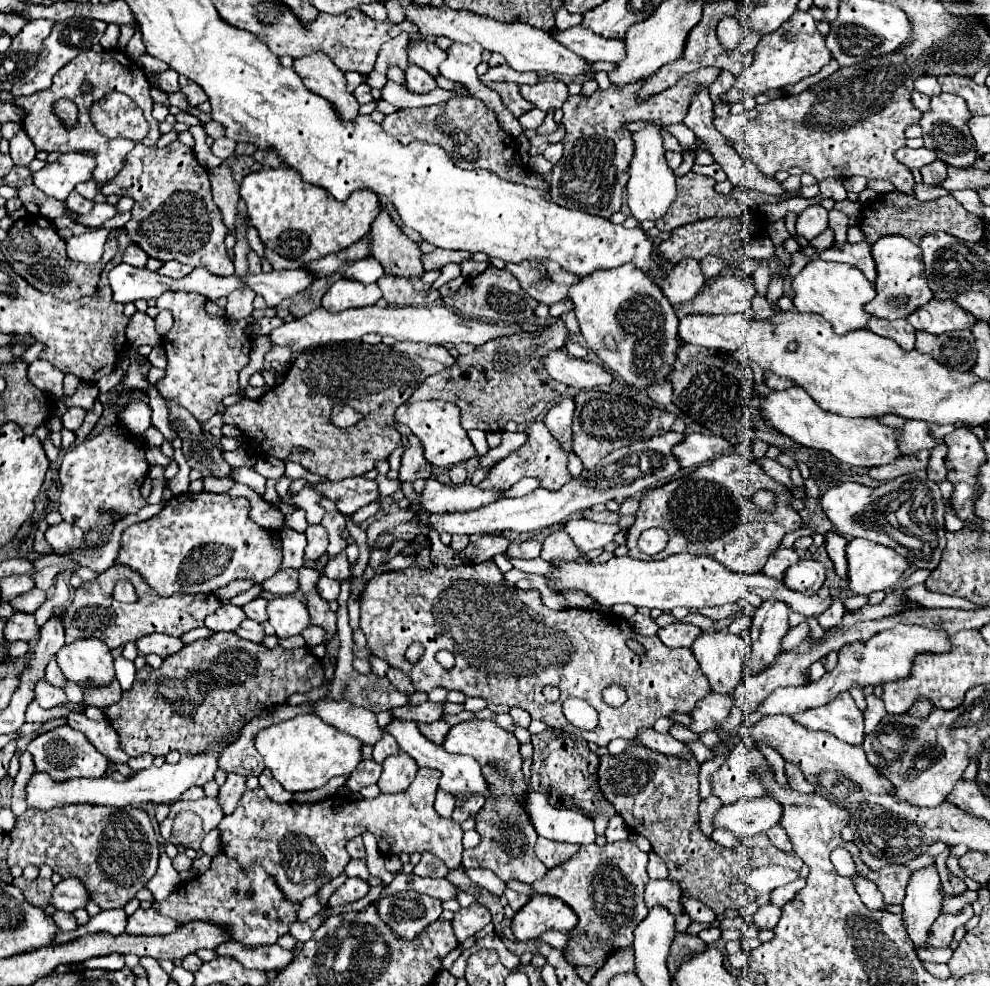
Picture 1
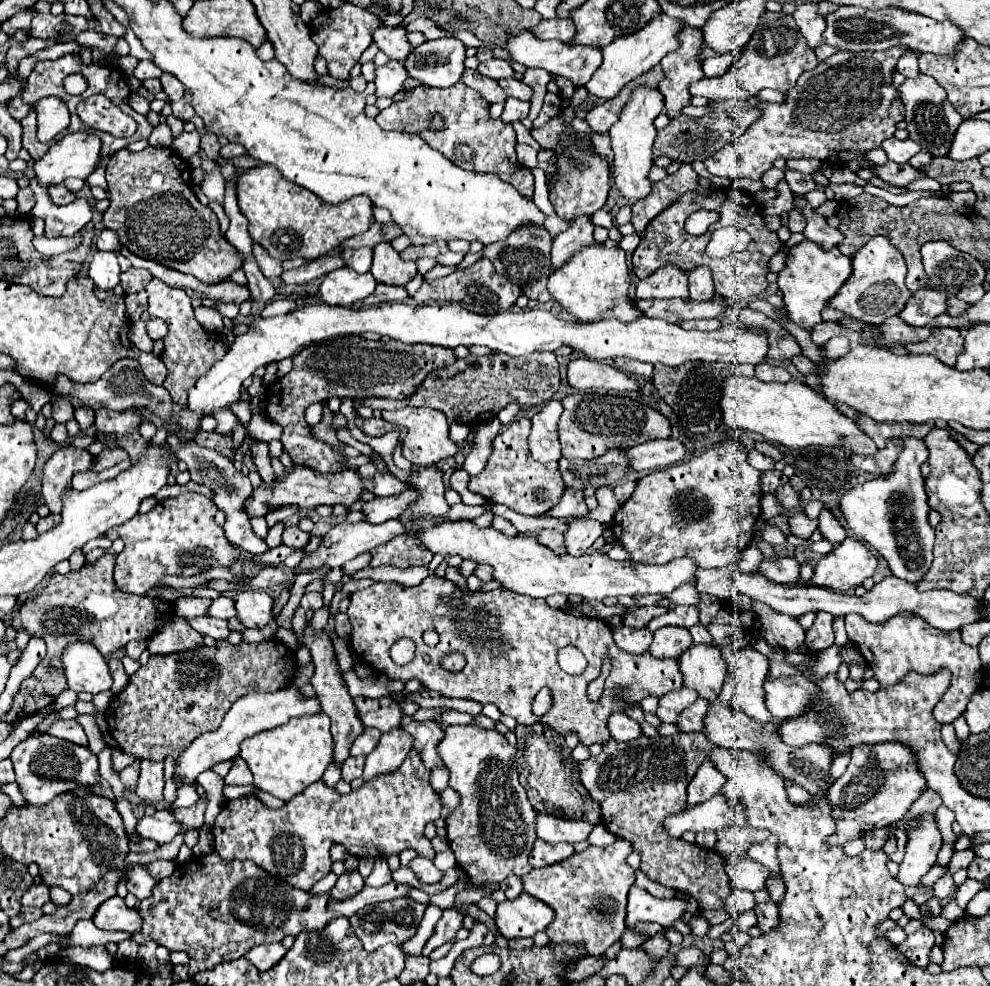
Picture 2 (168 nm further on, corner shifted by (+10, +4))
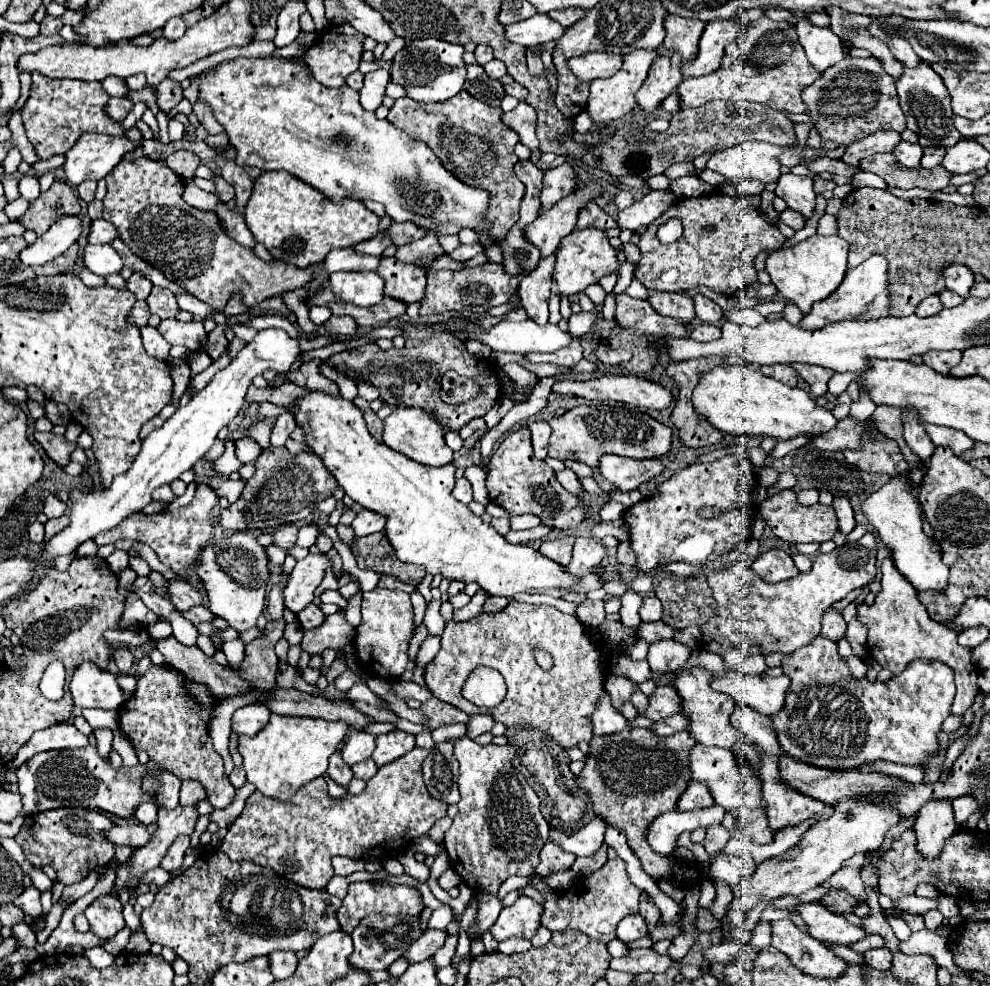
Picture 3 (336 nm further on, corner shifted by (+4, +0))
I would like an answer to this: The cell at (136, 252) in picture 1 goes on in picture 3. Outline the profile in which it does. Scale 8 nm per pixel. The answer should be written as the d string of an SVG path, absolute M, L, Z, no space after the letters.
M104 218L92 220L90 234L88 234L88 242L90 244L108 244L116 236L118 236L118 232L114 230L114 226L110 226L110 222L106 222Z

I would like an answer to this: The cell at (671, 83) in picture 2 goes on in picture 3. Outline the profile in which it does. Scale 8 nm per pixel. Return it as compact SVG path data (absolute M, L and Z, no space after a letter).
M666 14L666 38L664 48L680 52L682 60L692 60L698 52L698 42L704 32L706 22L698 22L692 18L682 18L676 14Z

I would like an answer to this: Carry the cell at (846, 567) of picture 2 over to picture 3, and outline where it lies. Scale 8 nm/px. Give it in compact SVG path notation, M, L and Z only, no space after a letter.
M868 532L858 542L848 542L828 554L818 554L812 560L810 572L800 572L798 576L776 584L758 578L744 560L710 572L708 586L712 588L718 610L700 626L702 648L722 656L728 668L738 666L742 658L752 654L792 654L820 634L818 620L826 608L842 600L854 588L872 582L876 576L876 550L876 536Z

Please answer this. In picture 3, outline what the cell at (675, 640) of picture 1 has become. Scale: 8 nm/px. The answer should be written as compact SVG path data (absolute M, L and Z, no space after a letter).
M662 640L654 642L648 650L648 666L652 672L664 674L664 672L674 672L678 670L690 656L690 648L674 642L674 640Z

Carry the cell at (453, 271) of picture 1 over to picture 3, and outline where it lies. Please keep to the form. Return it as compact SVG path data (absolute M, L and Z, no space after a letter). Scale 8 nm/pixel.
M476 242L476 244L460 244L450 256L454 258L454 260L460 260L460 262L466 262L466 260L470 260L470 258L474 258L476 254L480 254L484 248L482 248L482 244L480 242Z

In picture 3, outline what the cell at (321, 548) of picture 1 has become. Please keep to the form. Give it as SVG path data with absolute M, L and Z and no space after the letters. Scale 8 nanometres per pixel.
M294 524L278 526L272 532L272 544L276 544L282 550L288 550L288 548L292 548L296 544L296 532L298 532L298 528Z

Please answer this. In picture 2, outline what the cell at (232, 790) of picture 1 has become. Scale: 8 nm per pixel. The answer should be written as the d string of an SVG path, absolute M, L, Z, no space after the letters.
M200 796L198 802L194 806L190 806L188 810L176 810L176 816L184 822L184 830L202 828L206 806L208 806L208 796Z

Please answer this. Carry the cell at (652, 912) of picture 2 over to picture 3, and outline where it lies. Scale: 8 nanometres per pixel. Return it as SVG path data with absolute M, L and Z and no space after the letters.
M634 914L634 916L624 918L618 924L618 930L616 930L618 940L622 940L624 944L634 942L634 940L640 940L646 934L648 934L648 926L646 926L646 922L644 922L644 918L640 914Z

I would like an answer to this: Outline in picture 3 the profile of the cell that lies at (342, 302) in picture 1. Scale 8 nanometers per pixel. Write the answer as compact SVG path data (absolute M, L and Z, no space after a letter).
M334 272L330 288L344 302L356 306L374 306L384 298L384 282L376 272Z

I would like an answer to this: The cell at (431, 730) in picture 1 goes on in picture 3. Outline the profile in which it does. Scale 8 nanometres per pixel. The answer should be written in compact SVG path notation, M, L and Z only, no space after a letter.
M452 742L436 744L436 748L426 756L422 772L424 772L424 784L434 798L446 804L456 804L460 800L458 796L460 772L458 772L458 760L454 758Z

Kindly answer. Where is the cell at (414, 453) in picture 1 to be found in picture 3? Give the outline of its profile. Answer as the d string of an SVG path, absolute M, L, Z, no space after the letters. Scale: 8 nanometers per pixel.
M356 396L354 398L354 404L362 410L362 414L364 414L364 420L366 420L366 426L368 426L368 432L376 438L376 440L382 440L382 430L384 430L384 422L372 412L372 408L370 408L370 402L366 402L364 398L360 398L360 396Z

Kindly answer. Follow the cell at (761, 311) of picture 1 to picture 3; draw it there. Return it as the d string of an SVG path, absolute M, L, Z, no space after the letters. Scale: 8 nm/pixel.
M792 364L792 366L800 374L800 378L804 378L810 384L814 396L824 396L828 392L828 380L836 374L830 368L818 368L812 364Z

